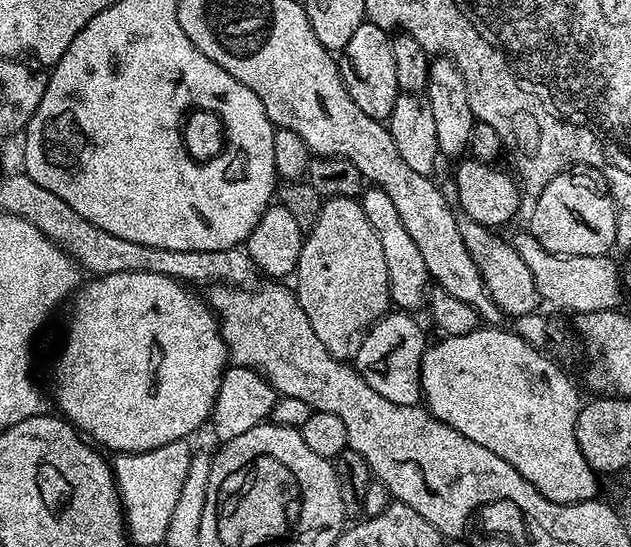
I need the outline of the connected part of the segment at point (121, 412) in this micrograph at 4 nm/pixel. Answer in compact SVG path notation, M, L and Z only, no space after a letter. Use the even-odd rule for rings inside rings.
M110 273L89 278L71 296L70 303L76 306L76 312L68 319L68 332L65 333L64 344L60 347L60 360L56 363L56 380L52 383L52 391L56 394L57 405L60 406L59 414L77 431L85 436L92 435L88 437L93 444L101 448L109 447L112 453L149 451L162 445L187 440L189 438L187 435L194 434L203 423L205 426L211 420L214 401L218 397L218 389L224 380L224 373L230 360L228 347L220 335L220 321L216 318L216 312L208 306L208 300L203 294L195 295L192 291L195 290L191 286L162 273Z

